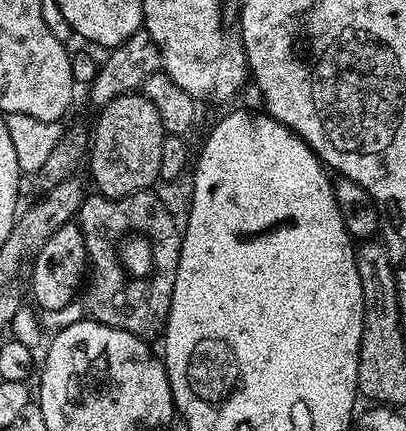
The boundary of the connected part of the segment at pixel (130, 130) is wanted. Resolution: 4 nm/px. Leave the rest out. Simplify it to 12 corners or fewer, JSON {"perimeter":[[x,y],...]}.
{"perimeter":[[140,91],[100,107],[87,165],[102,196],[154,187],[165,127]]}

